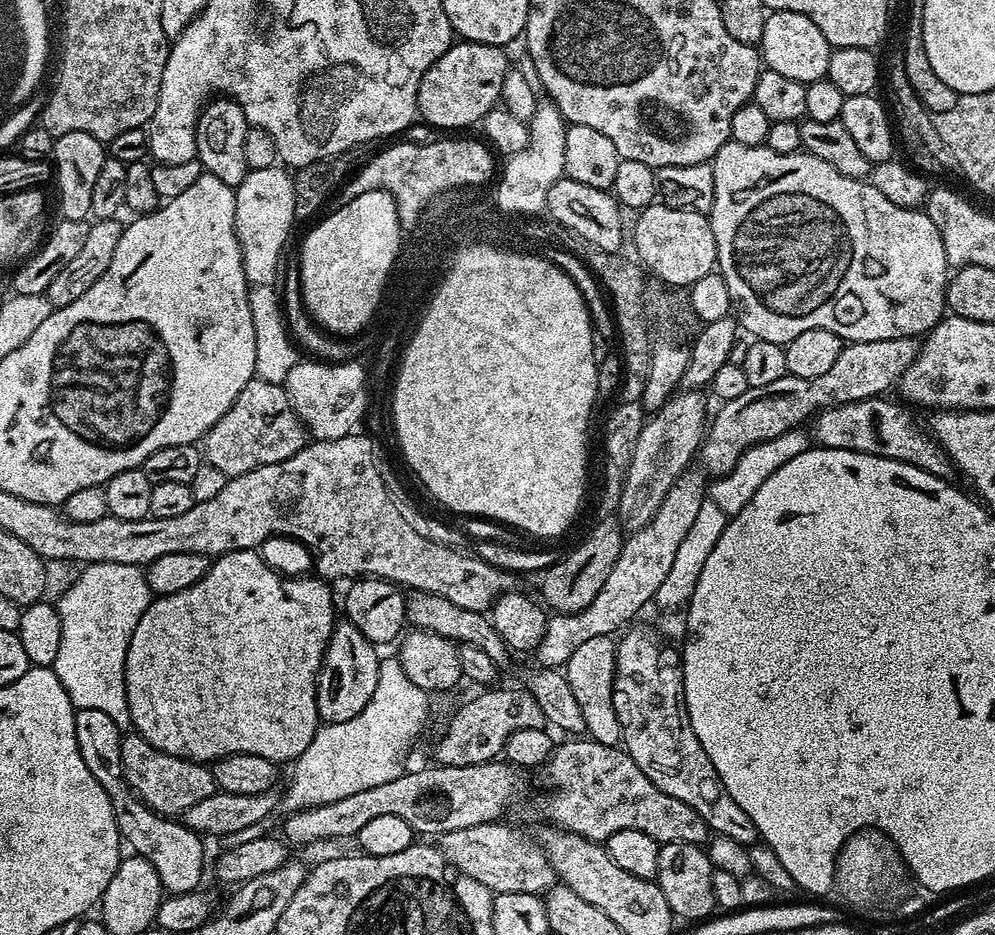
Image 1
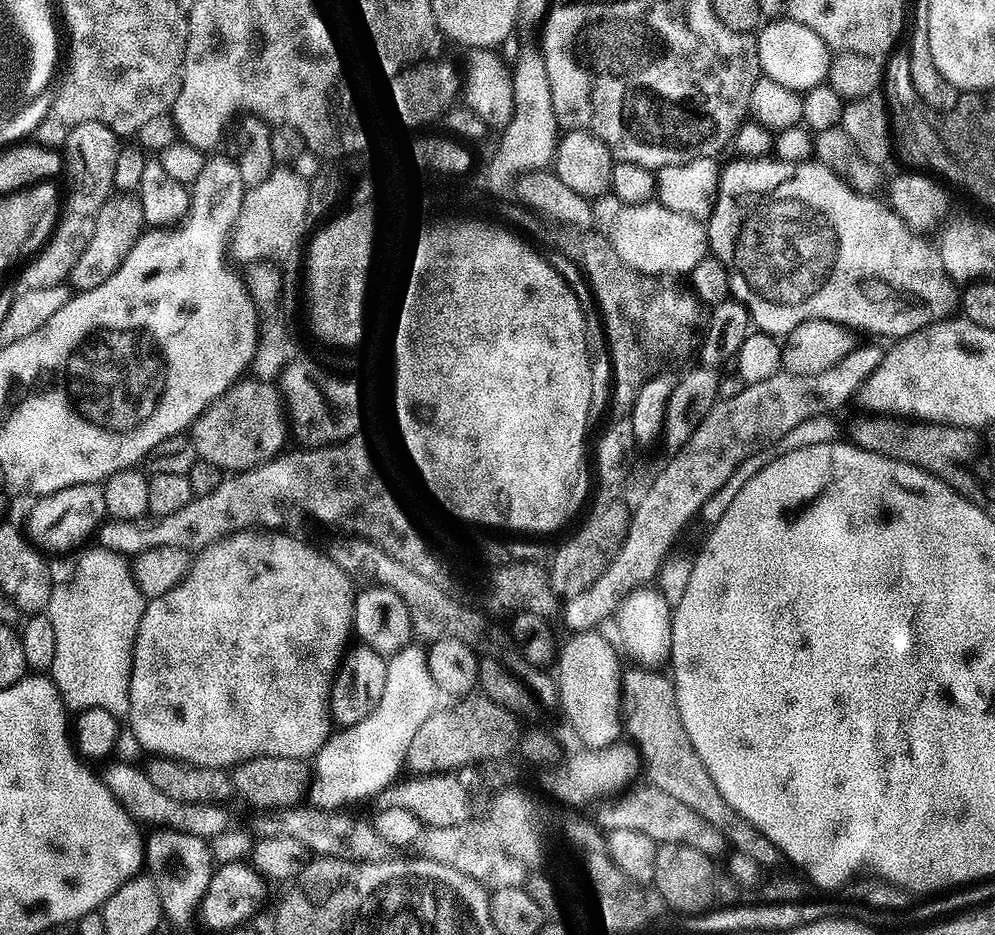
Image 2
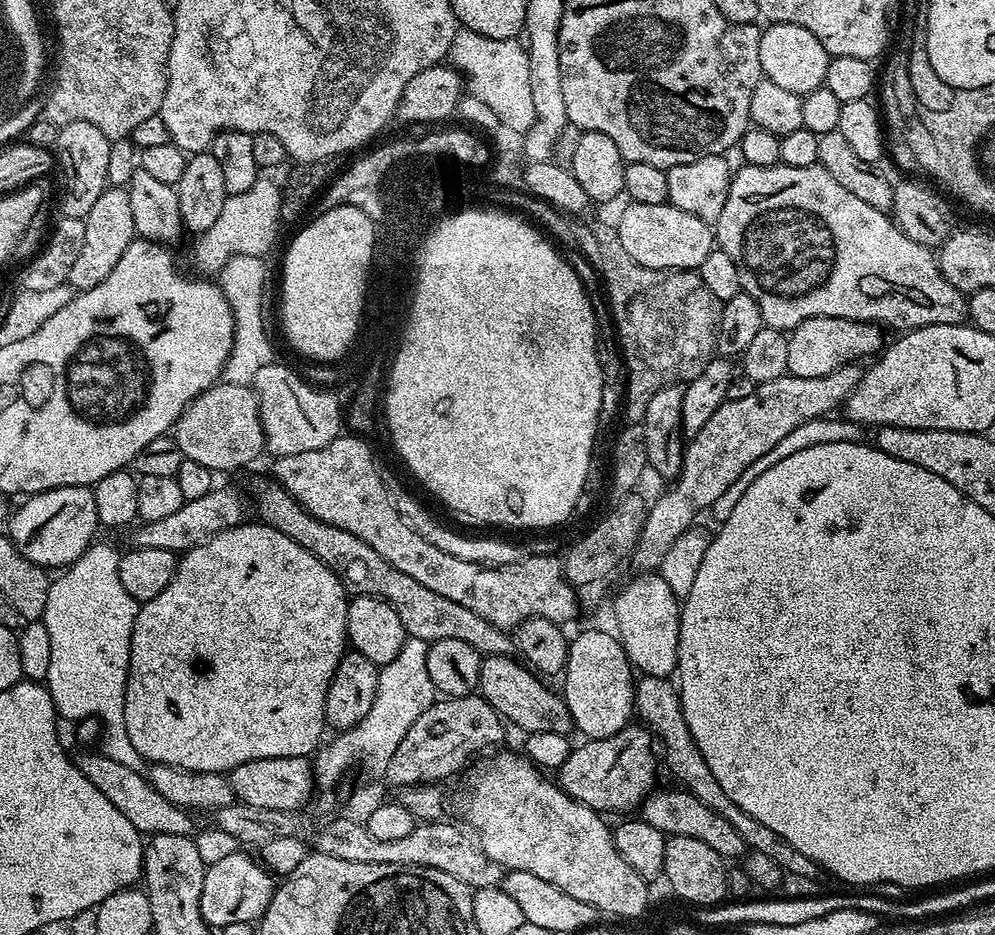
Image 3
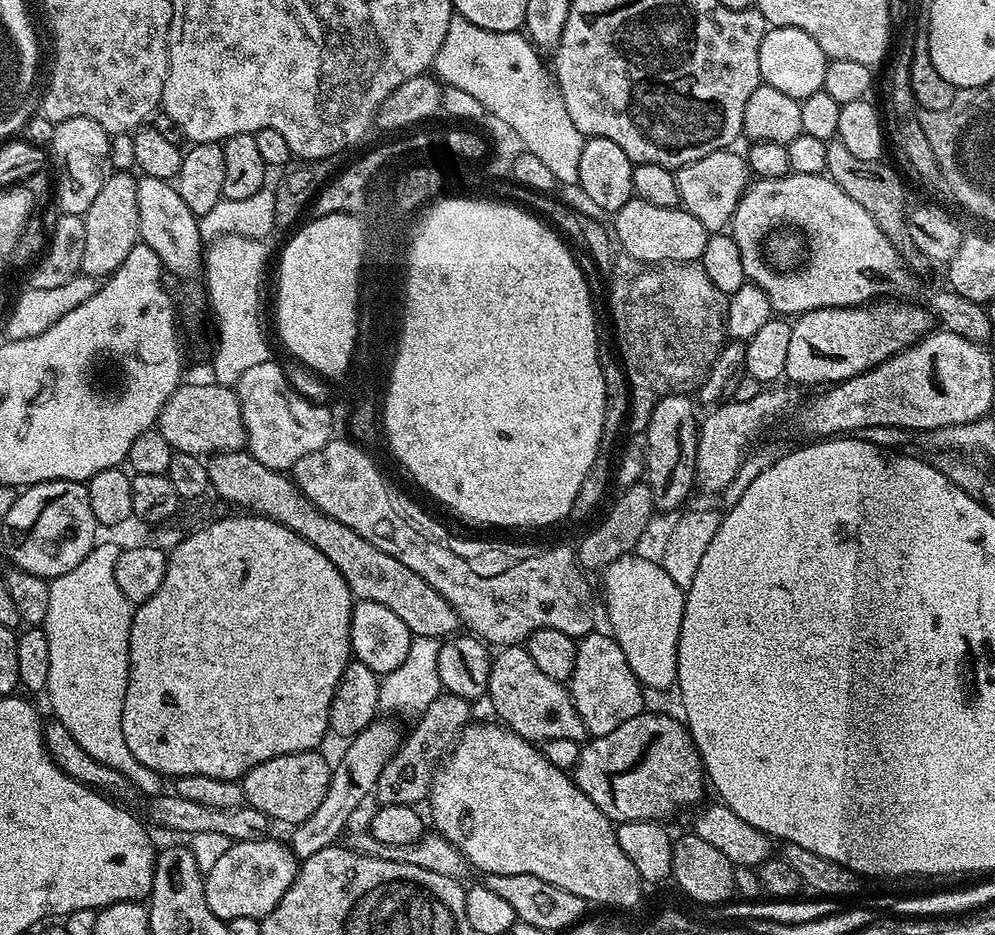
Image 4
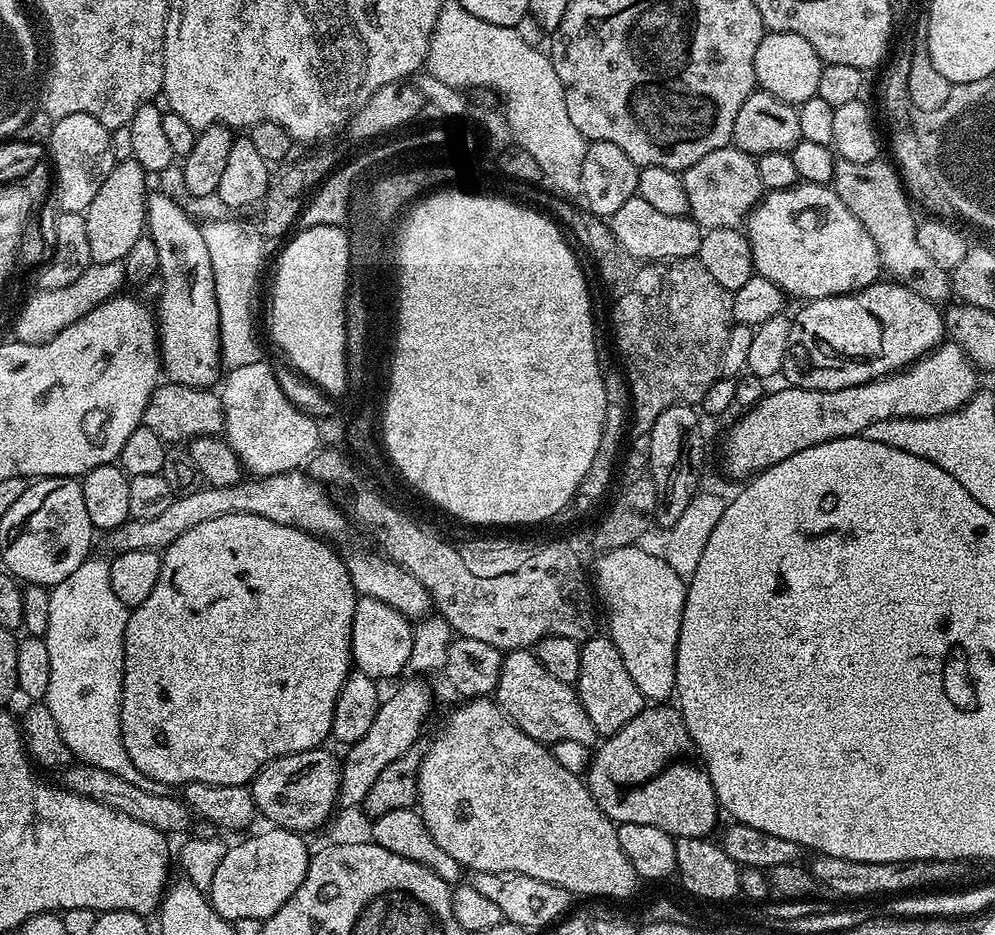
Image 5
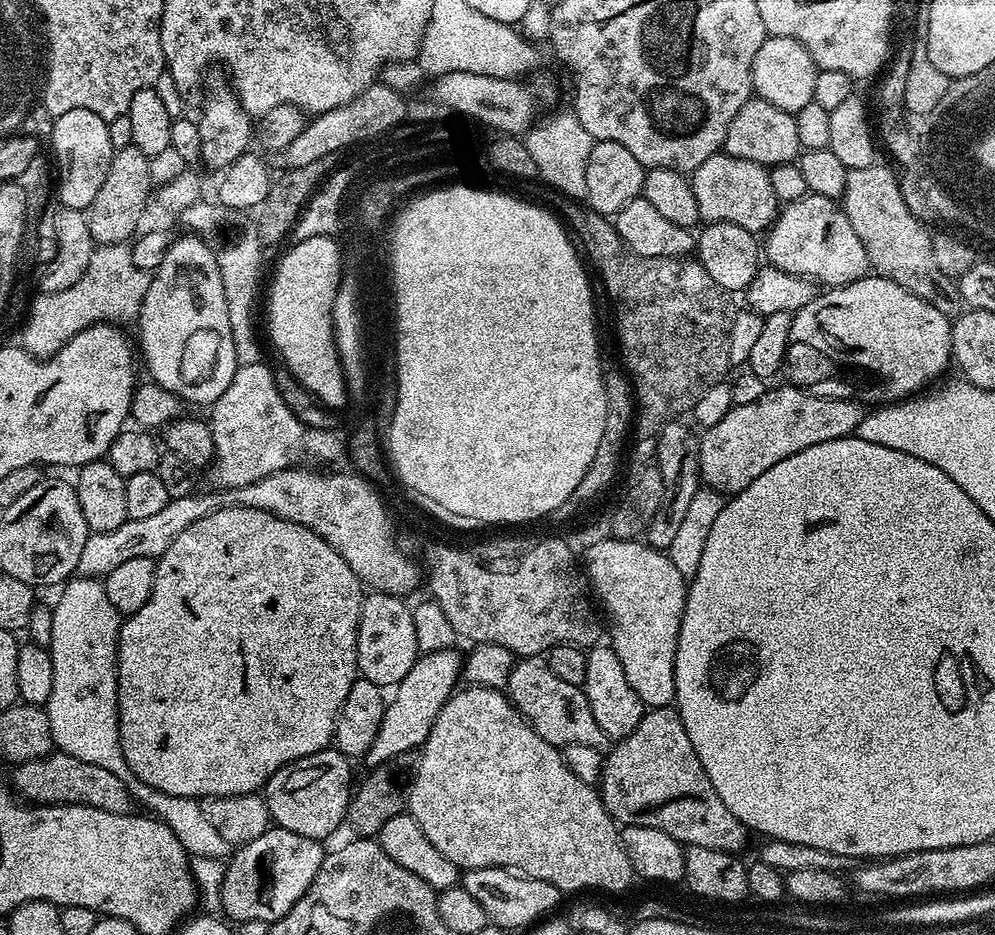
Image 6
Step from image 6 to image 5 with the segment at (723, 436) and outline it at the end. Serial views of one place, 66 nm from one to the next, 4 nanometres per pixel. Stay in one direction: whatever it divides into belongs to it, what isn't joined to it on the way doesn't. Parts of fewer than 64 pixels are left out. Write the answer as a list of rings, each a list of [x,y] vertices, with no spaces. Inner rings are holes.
[[[951,342],[941,343],[940,347],[932,349],[927,356],[923,356],[920,360],[915,360],[908,367],[900,369],[898,372],[892,372],[888,376],[883,376],[881,380],[871,380],[865,384],[858,386],[846,386],[842,390],[814,390],[813,388],[801,388],[799,386],[788,386],[792,388],[780,388],[777,392],[769,391],[758,403],[747,409],[736,421],[732,424],[732,429],[728,432],[728,437],[724,440],[724,472],[728,476],[733,476],[736,480],[747,481],[749,478],[755,477],[757,474],[762,474],[767,468],[777,467],[783,460],[791,460],[800,452],[811,452],[814,446],[818,446],[822,442],[830,442],[838,438],[846,438],[847,436],[861,435],[866,426],[874,426],[874,422],[882,422],[886,418],[910,418],[911,416],[941,416],[947,412],[952,412],[956,408],[961,408],[964,403],[971,397],[976,395],[978,385],[976,385],[976,375],[978,369],[975,364],[969,360],[968,355]]]

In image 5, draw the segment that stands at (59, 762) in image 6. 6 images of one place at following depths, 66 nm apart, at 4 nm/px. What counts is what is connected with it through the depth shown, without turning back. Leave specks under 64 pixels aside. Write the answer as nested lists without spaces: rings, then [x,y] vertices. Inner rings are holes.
[[[76,762],[63,773],[63,776],[62,784],[68,791],[77,792],[82,798],[90,798],[94,802],[102,802],[102,806],[110,806],[110,810],[118,810],[134,818],[134,822],[146,822],[146,826],[154,826],[154,830],[159,832],[184,832],[191,826],[192,820],[194,821],[193,813],[183,799],[176,797],[175,800],[172,796],[163,796],[163,791],[160,790],[142,790],[139,786],[118,778],[118,774],[98,770],[98,766]]]

